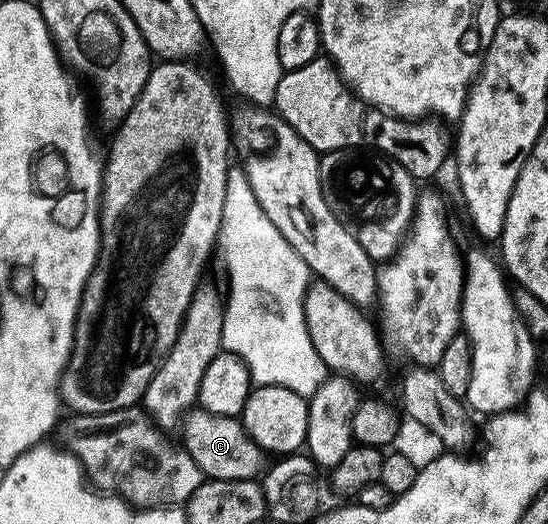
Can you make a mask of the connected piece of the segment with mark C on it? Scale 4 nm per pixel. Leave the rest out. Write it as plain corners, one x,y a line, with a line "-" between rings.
193,410
185,418
184,430
183,436
187,442
185,449
204,477
212,480
254,480
264,471
263,450
250,440
236,417
217,416
202,410

